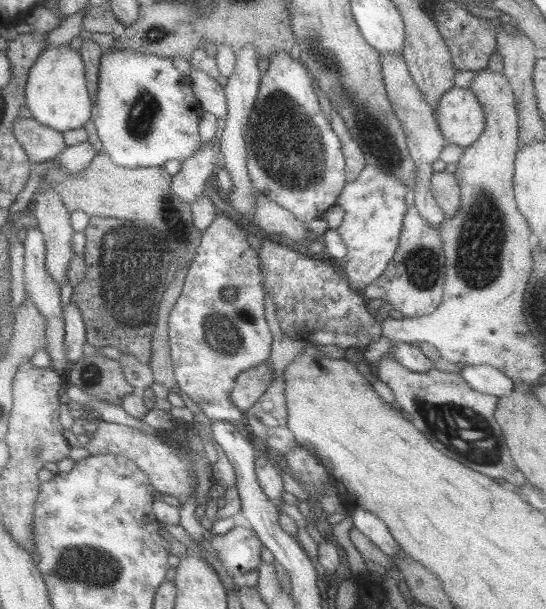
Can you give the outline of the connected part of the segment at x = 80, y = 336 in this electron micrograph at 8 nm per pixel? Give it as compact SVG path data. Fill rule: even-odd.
M71 300L66 305L63 319L65 322L65 355L69 361L75 363L83 355L83 347L87 338L86 325L77 303Z

